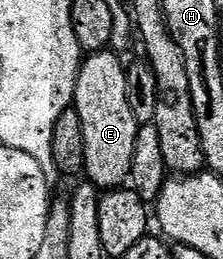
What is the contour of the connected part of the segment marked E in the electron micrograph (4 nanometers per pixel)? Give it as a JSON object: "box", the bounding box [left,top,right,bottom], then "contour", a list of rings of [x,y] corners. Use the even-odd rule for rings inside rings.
{"box":[73,49,141,192],"contour":[[[110,49],[97,54],[87,54],[82,59],[79,75],[75,78],[75,101],[73,108],[81,116],[81,128],[85,136],[86,181],[106,192],[122,187],[131,177],[133,144],[137,144],[137,132],[141,123],[129,109],[125,97],[125,66]]]}

